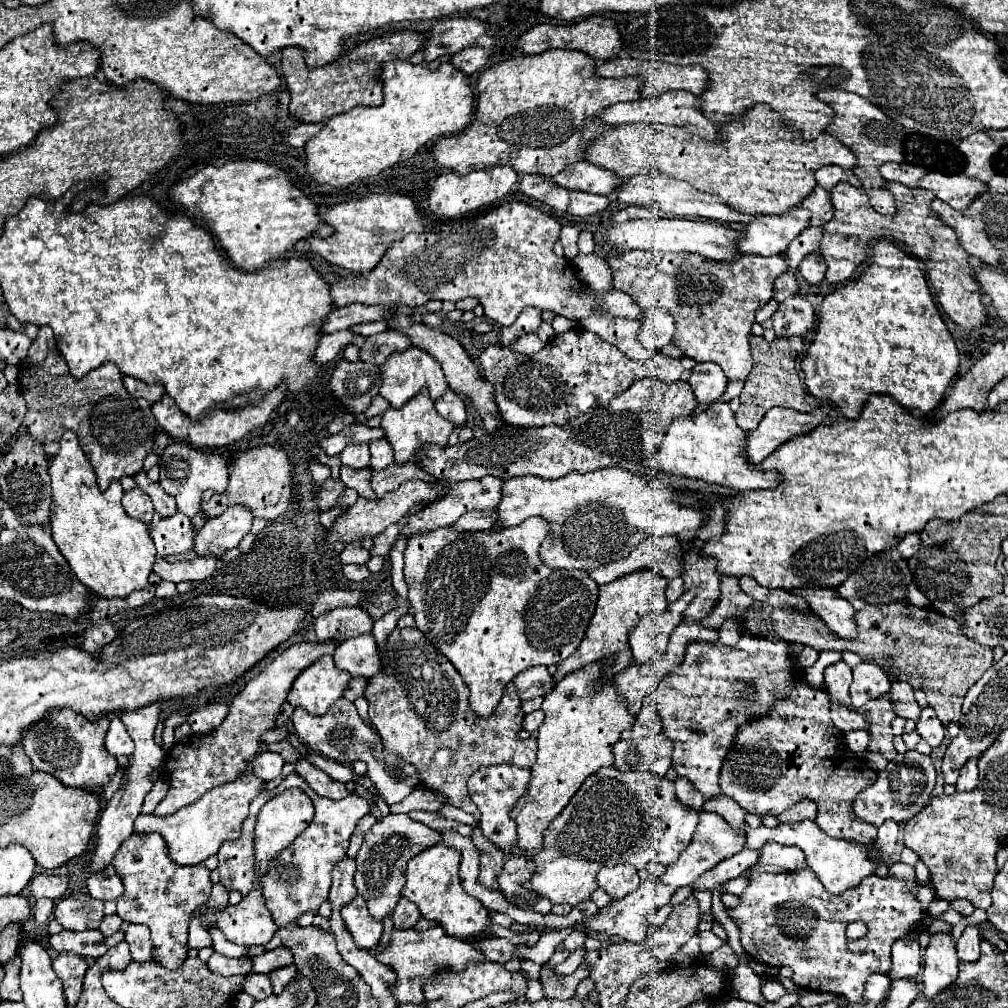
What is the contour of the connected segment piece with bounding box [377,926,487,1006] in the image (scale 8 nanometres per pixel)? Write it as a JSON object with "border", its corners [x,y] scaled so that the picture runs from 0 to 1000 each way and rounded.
{"border":[[[430,919],[422,925],[414,925],[410,921],[406,921],[406,923],[392,921],[386,940],[380,946],[376,946],[374,952],[378,952],[380,956],[388,958],[394,964],[394,976],[388,982],[396,996],[424,998],[424,992],[420,988],[420,978],[424,974],[432,974],[434,968],[439,964],[457,966],[465,954],[481,954],[483,950],[467,935],[457,935],[455,931],[441,927],[441,923],[438,919]]]}

